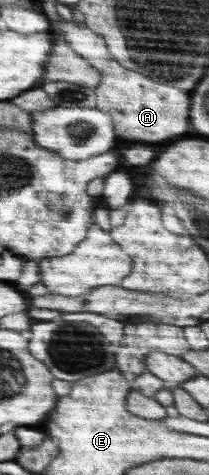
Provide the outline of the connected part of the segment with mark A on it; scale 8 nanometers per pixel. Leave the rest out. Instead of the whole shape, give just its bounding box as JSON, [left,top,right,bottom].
[59,22,191,144]

